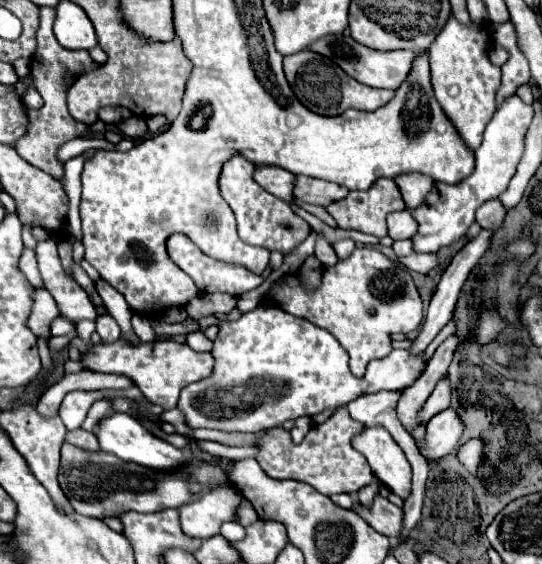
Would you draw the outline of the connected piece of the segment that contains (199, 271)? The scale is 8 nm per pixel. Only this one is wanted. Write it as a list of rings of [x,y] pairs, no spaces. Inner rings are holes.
[[[173,234],[169,238],[169,242],[167,242],[167,250],[169,250],[171,260],[195,280],[199,292],[227,292],[227,294],[231,294],[231,296],[237,298],[243,292],[249,292],[249,290],[261,286],[264,282],[263,276],[253,274],[245,266],[227,264],[227,262],[213,260],[209,256],[203,256],[203,252],[187,236],[183,236],[183,234]]]

